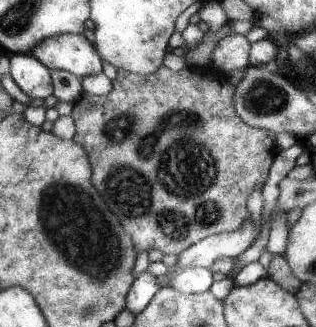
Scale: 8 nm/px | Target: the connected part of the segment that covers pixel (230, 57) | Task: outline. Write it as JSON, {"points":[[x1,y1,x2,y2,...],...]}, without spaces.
{"points":[[229,34,214,47,211,66,225,73,233,69,245,69,248,65,251,42,242,34]]}

